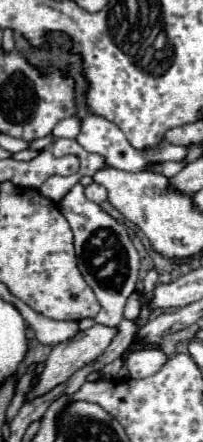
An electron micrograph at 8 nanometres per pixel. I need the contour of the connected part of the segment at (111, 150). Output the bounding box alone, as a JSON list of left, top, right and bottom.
[77,115,185,177]

